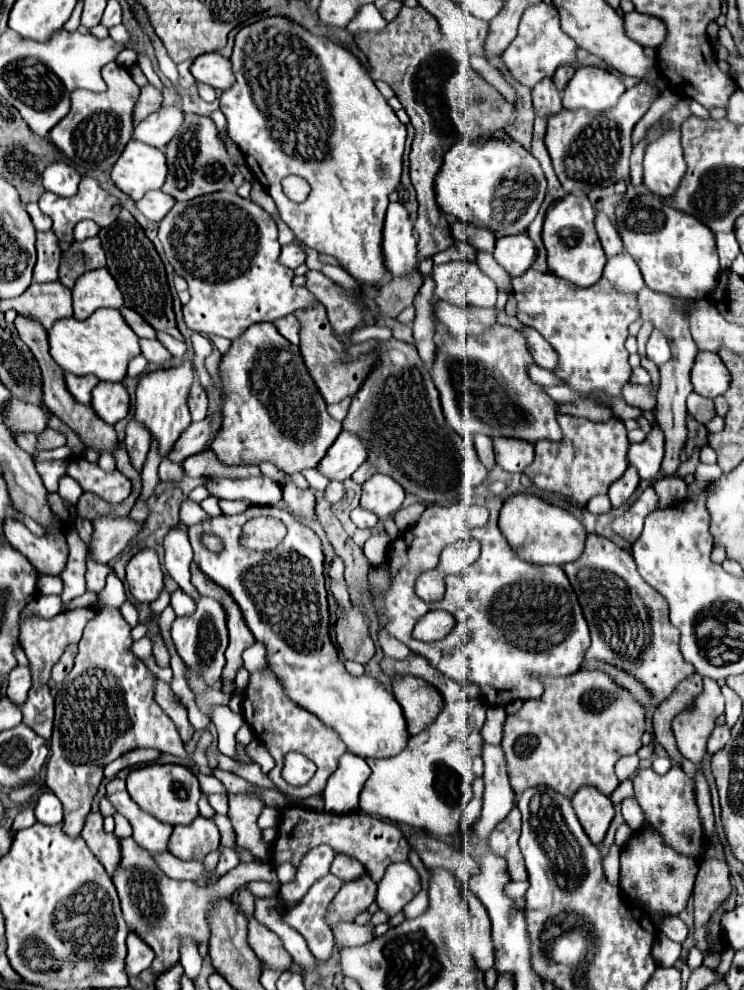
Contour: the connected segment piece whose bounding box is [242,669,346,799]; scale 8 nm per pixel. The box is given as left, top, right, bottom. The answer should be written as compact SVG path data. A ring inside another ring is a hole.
M266 669L264 673L252 673L250 675L250 685L246 687L246 691L242 695L242 715L244 715L244 721L248 725L252 725L256 739L260 739L262 743L266 743L270 755L274 757L276 765L268 773L268 777L272 779L272 783L284 795L290 795L290 797L296 797L296 799L304 799L304 797L316 795L316 793L320 793L324 789L326 777L332 773L332 769L336 769L340 755L346 751L346 745L342 743L342 739L330 727L326 727L322 721L318 721L318 717L314 717L312 713L308 713L308 711L300 709L298 705L294 705L284 695L280 681L276 679L276 675L270 669ZM288 751L298 751L298 753L306 755L318 767L316 773L314 773L314 777L306 785L302 785L302 787L290 787L280 777L284 755Z

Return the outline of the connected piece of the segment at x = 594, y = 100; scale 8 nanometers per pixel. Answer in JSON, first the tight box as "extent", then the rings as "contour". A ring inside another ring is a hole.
{"extent":[562,67,626,111],"contour":[[[580,67],[568,81],[562,97],[564,109],[604,111],[612,109],[626,87],[612,73],[596,67]]]}

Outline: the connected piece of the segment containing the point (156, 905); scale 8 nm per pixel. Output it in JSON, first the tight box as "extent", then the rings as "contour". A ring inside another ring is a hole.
{"extent":[114,837,278,973],"contour":[[[132,837],[122,839],[120,843],[122,843],[122,861],[120,861],[120,869],[114,875],[114,885],[116,885],[118,895],[120,895],[122,913],[124,913],[126,923],[156,953],[156,959],[152,963],[152,969],[156,973],[170,969],[180,959],[178,947],[180,947],[182,937],[190,935],[198,943],[208,941],[210,929],[206,923],[206,913],[208,913],[208,909],[216,897],[232,895],[238,887],[242,887],[244,883],[250,883],[250,881],[278,881],[274,867],[270,863],[250,861],[250,863],[240,863],[236,869],[232,869],[230,873],[220,877],[220,881],[216,885],[198,887],[192,881],[168,879],[156,867],[150,853],[146,849],[140,849],[140,845],[136,845],[136,841]]]}

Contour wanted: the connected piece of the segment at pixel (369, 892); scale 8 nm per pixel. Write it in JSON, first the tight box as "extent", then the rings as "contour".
{"extent":[328,873,378,925],"contour":[[[368,873],[360,875],[356,881],[344,883],[328,909],[328,923],[334,925],[338,921],[352,921],[358,913],[366,911],[374,903],[376,891],[378,885],[372,881],[372,877],[368,877]]]}

